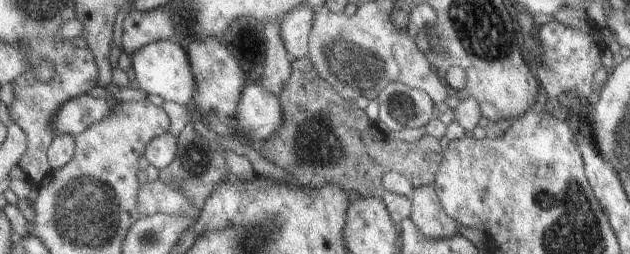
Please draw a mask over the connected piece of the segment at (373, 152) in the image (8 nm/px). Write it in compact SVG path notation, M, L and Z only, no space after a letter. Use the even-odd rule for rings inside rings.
M307 56L293 60L289 79L278 96L283 110L282 126L269 138L261 141L259 152L265 159L272 161L277 167L281 167L283 171L295 177L299 184L317 187L322 184L335 184L347 193L357 191L360 197L375 196L377 198L384 193L382 177L388 171L406 177L415 188L434 182L443 153L438 139L426 133L416 142L396 140L397 145L385 145L386 134L381 135L381 130L377 129L375 122L369 121L365 110L337 94L329 82L320 78Z

